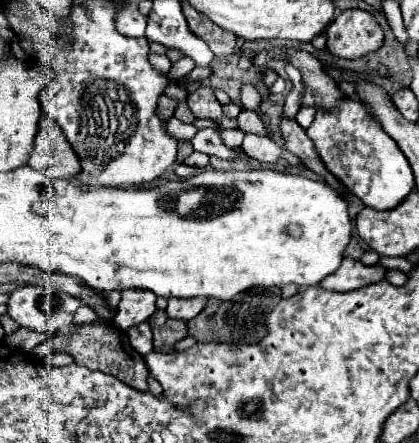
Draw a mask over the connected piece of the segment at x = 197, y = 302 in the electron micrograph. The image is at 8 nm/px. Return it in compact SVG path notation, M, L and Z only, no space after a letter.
M192 297L192 299L168 299L168 307L166 307L166 315L172 319L184 319L190 321L192 317L196 317L206 305L204 297Z

